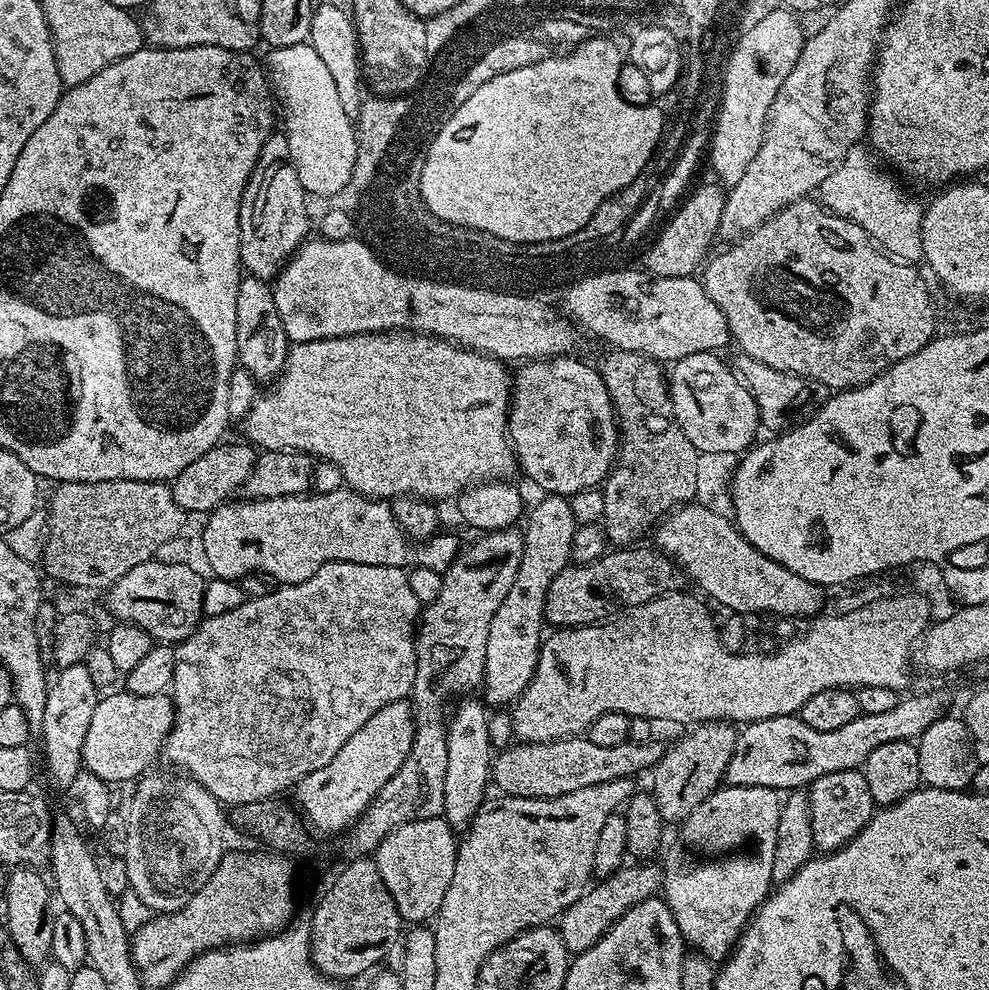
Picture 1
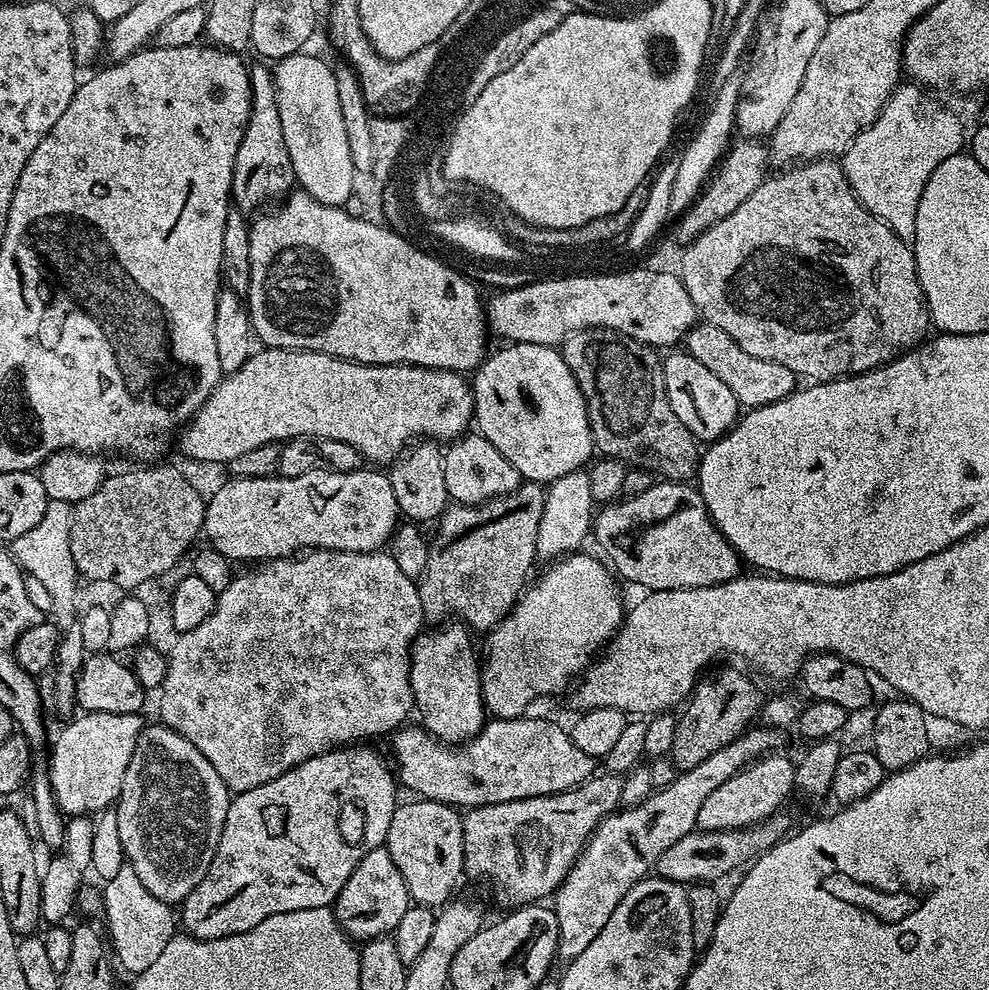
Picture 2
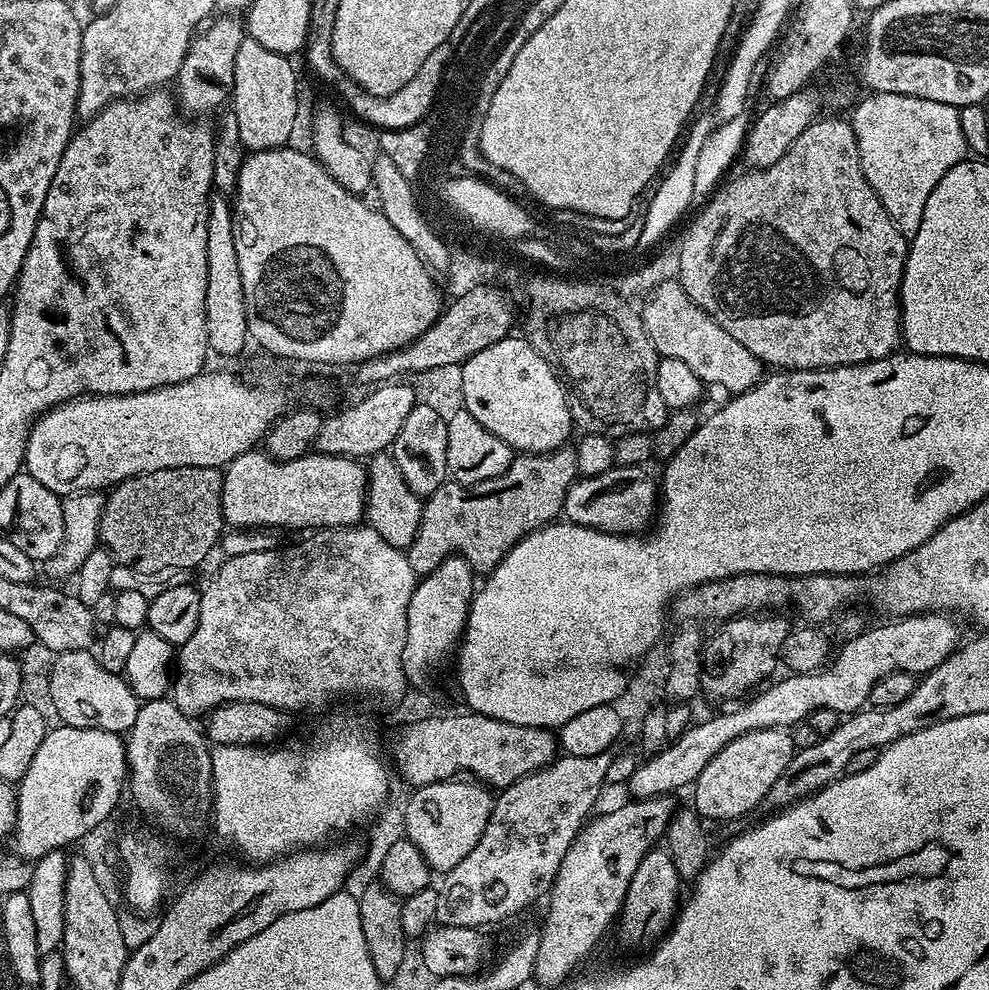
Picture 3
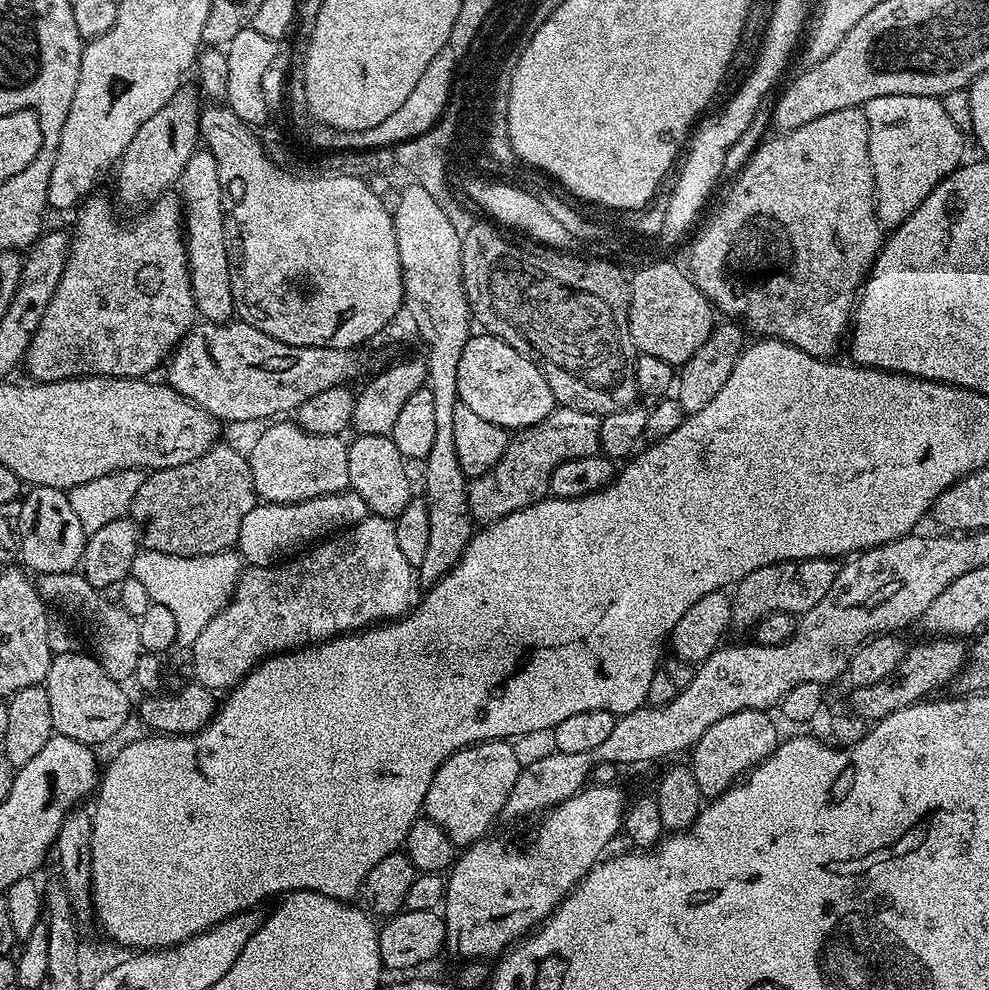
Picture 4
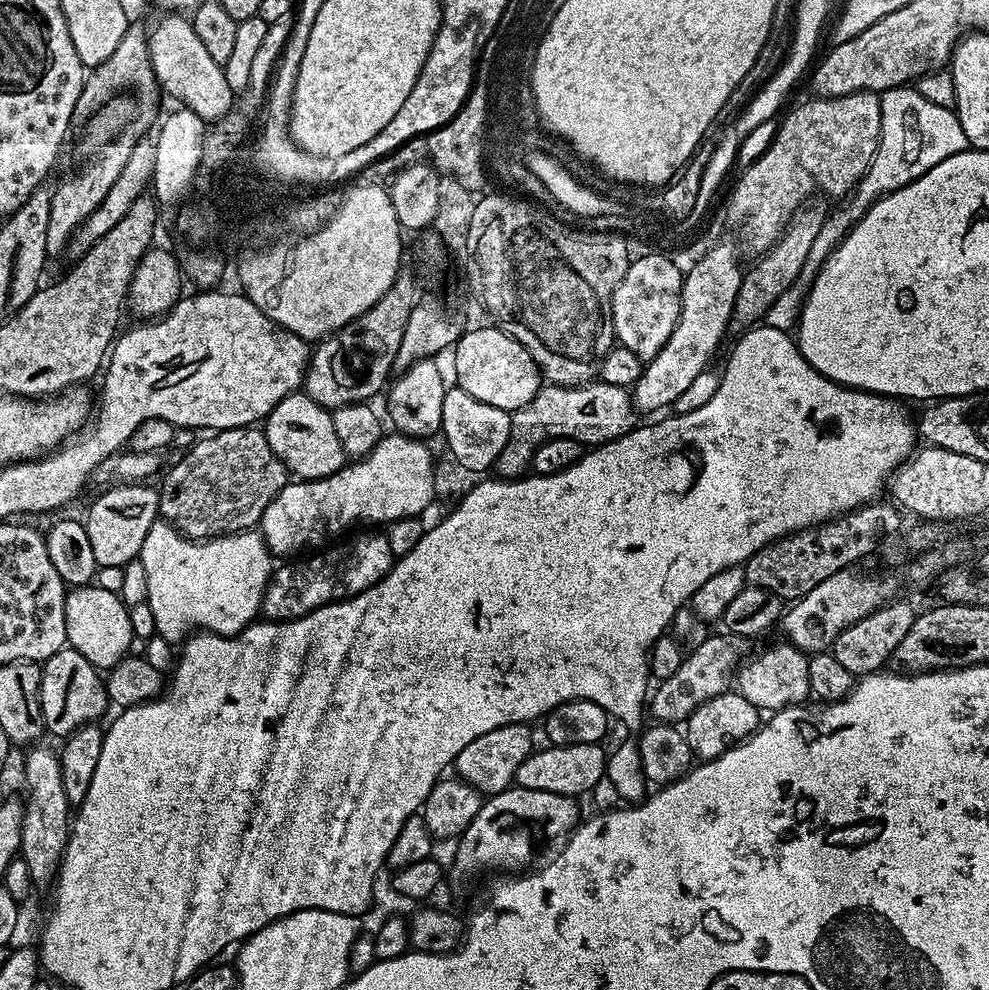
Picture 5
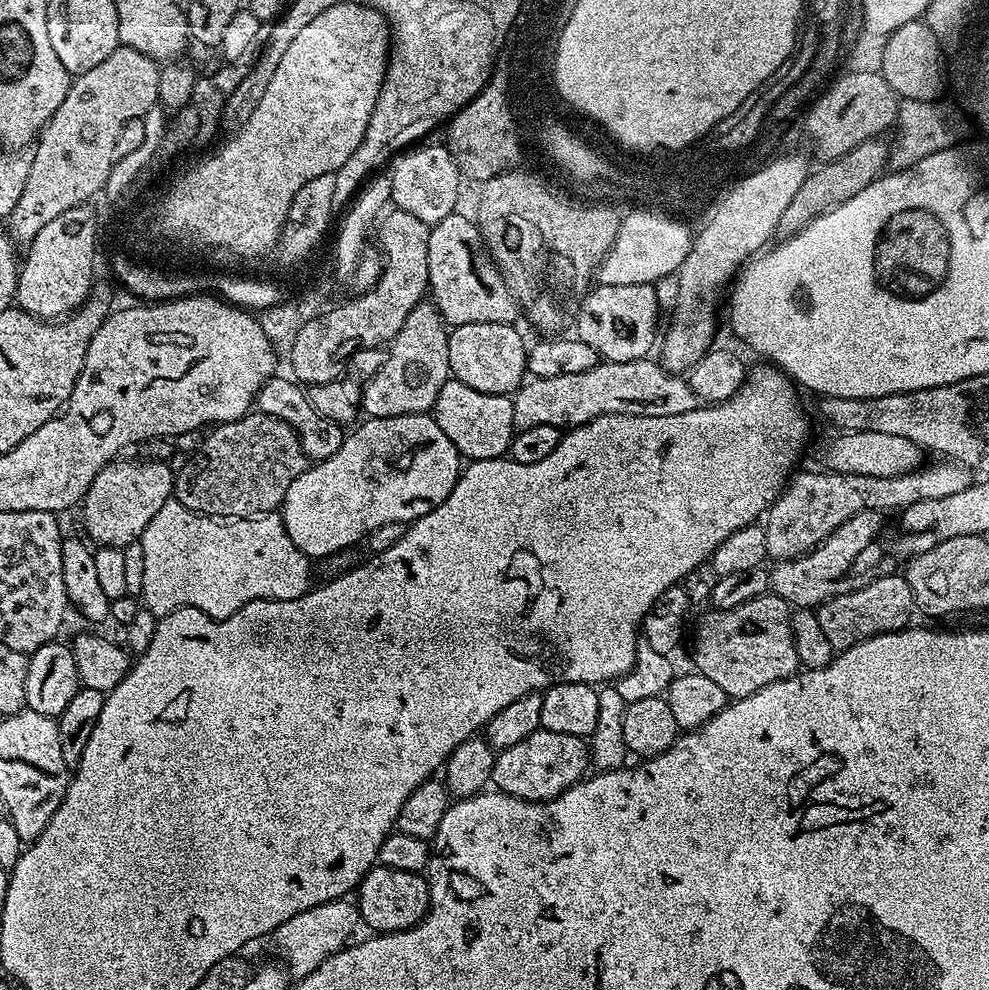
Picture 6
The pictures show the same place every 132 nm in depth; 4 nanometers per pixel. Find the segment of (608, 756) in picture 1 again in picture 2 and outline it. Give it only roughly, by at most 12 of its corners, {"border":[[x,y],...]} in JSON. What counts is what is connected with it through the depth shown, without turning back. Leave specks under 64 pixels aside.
{"border":[[552,720],[456,747],[391,737],[399,783],[460,810],[568,792],[597,761]]}

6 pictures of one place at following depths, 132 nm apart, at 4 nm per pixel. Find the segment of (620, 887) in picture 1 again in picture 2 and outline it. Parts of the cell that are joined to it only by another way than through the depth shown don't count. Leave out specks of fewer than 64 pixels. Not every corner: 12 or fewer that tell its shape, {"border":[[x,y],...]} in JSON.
{"border":[[785,810],[694,830],[655,871],[691,886],[747,869],[793,831]]}

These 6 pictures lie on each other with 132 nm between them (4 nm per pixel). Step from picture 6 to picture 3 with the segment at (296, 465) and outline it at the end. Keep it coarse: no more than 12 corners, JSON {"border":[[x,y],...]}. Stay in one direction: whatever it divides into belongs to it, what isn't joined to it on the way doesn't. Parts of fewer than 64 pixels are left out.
{"border":[[223,471],[107,493],[99,543],[144,578],[196,568],[226,531]]}

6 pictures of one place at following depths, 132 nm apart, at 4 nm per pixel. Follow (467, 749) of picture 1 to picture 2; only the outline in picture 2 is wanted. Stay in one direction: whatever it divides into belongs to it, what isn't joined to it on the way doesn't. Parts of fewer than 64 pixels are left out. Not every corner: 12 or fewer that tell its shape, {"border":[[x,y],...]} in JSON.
{"border":[[452,620],[413,640],[421,725],[458,746],[488,709],[471,631]]}

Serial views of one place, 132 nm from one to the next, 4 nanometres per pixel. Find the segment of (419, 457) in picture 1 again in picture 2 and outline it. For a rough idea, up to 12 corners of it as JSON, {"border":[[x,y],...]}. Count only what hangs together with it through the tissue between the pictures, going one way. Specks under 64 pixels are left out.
{"border":[[261,347],[179,440],[301,438],[388,466],[473,420],[461,373]]}

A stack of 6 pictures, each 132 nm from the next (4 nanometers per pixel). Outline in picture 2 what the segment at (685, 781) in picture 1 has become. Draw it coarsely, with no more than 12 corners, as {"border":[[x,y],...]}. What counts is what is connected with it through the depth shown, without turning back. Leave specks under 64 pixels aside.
{"border":[[724,668],[692,689],[676,721],[677,769],[706,762],[761,715],[747,671]]}

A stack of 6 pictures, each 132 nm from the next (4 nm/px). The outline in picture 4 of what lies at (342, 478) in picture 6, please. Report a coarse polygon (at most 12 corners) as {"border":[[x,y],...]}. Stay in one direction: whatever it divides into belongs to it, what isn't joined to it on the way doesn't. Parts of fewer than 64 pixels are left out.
{"border":[[351,490],[257,502],[236,548],[271,568],[369,515]]}

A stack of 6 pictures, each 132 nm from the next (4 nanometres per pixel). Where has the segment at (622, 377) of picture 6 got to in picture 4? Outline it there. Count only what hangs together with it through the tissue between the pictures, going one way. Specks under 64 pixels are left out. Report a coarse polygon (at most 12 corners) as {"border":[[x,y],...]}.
{"border":[[555,407],[468,485],[487,526],[549,495],[564,460],[600,452],[601,417]]}

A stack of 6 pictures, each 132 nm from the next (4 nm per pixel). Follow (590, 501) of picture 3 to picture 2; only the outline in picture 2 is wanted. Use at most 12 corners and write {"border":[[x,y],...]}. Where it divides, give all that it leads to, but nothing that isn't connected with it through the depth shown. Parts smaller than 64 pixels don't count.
{"border":[[653,482],[592,522],[615,575],[714,586],[740,556],[688,482]]}

